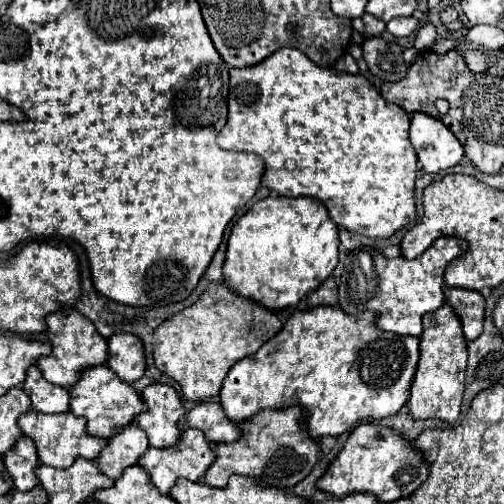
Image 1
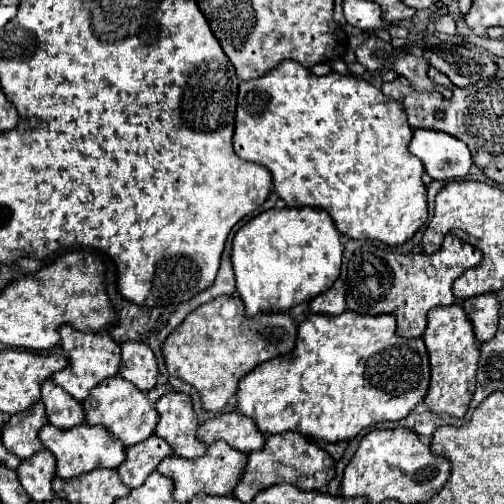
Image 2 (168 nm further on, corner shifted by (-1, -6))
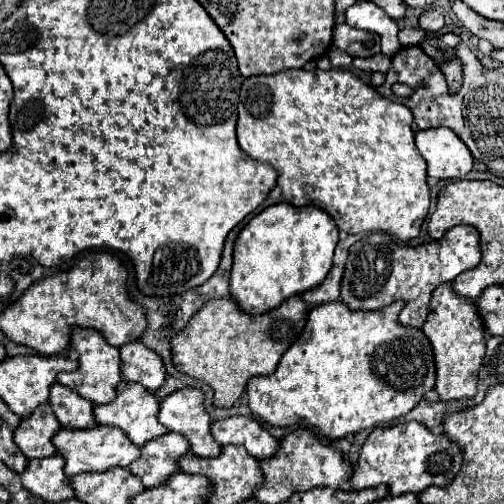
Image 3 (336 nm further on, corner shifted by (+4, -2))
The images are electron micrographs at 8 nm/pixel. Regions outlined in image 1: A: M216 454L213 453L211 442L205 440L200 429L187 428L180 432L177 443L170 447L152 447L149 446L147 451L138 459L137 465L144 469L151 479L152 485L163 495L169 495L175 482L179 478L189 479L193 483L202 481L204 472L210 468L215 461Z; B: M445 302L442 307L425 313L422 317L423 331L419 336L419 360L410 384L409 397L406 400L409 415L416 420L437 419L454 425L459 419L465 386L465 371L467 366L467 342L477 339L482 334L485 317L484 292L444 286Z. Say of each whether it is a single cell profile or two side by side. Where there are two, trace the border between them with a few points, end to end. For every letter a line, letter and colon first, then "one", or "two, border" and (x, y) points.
A: one
B: two, border (444, 302), (458, 318), (463, 337), (467, 341)

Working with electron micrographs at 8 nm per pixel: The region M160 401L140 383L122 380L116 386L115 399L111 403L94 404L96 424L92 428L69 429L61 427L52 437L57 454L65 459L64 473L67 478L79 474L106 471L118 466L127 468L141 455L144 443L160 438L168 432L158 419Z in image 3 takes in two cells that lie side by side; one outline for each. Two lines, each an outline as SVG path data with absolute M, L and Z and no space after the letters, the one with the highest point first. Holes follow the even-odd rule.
M122 380L119 386L116 386L115 399L111 403L94 404L93 412L96 424L120 428L128 440L142 448L144 443L160 438L168 432L168 428L158 419L159 408L160 401L144 385Z
M94 425L92 428L69 429L61 427L52 437L52 443L57 454L65 459L64 473L67 478L79 474L106 471L118 466L127 468L132 461L141 455L141 447L128 440L120 428L105 425Z

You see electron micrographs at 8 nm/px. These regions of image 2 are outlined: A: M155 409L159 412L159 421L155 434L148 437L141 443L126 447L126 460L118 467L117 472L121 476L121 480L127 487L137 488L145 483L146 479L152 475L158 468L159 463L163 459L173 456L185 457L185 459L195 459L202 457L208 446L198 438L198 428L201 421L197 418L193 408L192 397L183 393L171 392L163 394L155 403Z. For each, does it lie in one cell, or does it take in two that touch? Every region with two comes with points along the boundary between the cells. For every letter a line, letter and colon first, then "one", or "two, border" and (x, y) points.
A: two, border (153, 434), (163, 438), (172, 447), (174, 453)

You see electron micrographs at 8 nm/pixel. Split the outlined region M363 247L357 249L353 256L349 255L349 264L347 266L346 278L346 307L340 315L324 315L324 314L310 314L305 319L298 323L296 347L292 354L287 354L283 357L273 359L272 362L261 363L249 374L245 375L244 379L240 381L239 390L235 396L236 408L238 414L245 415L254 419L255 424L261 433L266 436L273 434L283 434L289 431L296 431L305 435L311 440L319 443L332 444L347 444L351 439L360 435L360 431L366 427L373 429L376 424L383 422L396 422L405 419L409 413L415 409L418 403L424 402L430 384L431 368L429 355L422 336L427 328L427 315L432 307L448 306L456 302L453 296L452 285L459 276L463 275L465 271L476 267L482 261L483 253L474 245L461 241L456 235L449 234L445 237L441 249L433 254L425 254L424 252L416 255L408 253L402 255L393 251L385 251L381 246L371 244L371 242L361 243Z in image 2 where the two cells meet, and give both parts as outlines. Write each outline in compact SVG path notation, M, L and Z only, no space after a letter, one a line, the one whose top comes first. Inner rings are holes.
M449 234L445 237L441 249L433 254L424 252L416 255L408 253L402 255L393 251L385 251L381 246L371 242L361 243L363 247L357 249L353 256L349 255L346 278L346 307L347 310L355 311L361 315L376 316L392 314L396 318L396 333L400 337L422 337L427 328L427 315L432 307L448 306L456 302L453 296L452 285L465 271L476 267L482 261L483 253L474 245L461 241L456 235Z
M345 310L340 315L310 314L298 323L296 347L292 354L273 359L272 362L261 363L240 381L239 390L235 396L238 414L254 419L261 433L266 436L283 434L296 431L311 440L319 443L347 444L351 439L360 435L360 431L366 427L373 429L376 424L383 422L396 422L405 419L415 409L418 403L424 402L430 384L431 368L429 355L422 337L406 338L396 333L396 318L392 314L381 314L376 316L361 315L355 311Z

